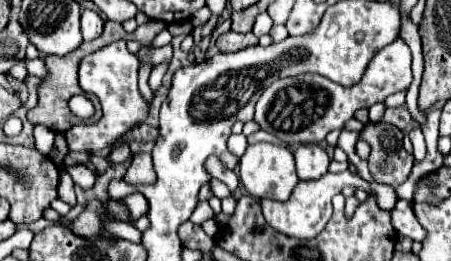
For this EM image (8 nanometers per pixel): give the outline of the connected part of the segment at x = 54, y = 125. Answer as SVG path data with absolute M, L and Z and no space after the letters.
M107 20L107 22L105 22L105 30L103 30L103 34L101 34L97 40L93 40L93 42L83 42L75 52L69 52L69 54L65 54L65 56L47 56L47 58L45 58L45 64L47 64L47 68L49 68L49 78L39 86L39 102L27 112L27 120L29 120L31 124L43 124L43 126L47 126L47 128L53 130L53 132L67 132L71 126L85 122L83 118L75 116L75 114L69 110L69 98L71 98L71 96L84 94L81 86L79 86L79 80L77 80L79 60L81 60L83 56L91 54L91 52L97 52L99 48L103 48L103 46L107 46L109 42L115 42L115 40L135 39L141 42L143 46L147 46L165 26L167 26L167 24L163 24L163 22L149 20L147 24L138 26L133 33L127 33L123 30L123 26L121 26L119 22Z

